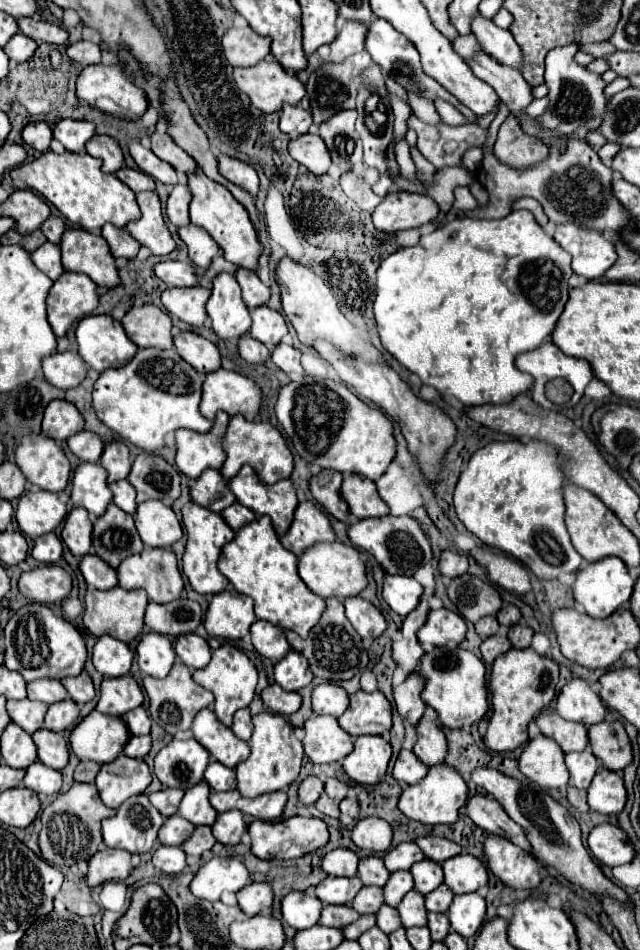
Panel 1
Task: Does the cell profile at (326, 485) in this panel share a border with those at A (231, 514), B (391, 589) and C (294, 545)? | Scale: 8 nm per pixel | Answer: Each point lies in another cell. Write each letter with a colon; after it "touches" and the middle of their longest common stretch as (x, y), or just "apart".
A: apart
B: apart
C: touches (322, 507)

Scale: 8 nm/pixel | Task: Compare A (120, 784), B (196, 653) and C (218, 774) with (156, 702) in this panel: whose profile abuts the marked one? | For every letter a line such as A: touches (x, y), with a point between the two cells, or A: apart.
A: apart
B: touches (184, 663)
C: apart

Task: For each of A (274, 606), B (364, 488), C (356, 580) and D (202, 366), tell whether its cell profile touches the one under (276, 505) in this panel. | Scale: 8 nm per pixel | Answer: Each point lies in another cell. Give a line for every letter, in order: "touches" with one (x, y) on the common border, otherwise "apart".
A: touches (271, 523)
B: apart
C: apart
D: apart

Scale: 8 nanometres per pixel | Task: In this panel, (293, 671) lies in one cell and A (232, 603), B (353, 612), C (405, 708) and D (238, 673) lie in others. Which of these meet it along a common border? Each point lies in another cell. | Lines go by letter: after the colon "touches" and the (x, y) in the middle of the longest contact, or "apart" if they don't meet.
A: apart
B: apart
C: apart
D: apart

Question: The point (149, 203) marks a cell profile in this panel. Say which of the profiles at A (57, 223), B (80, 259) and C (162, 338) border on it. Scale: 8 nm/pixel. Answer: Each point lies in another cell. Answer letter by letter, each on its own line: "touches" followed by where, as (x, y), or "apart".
A: apart
B: apart
C: apart

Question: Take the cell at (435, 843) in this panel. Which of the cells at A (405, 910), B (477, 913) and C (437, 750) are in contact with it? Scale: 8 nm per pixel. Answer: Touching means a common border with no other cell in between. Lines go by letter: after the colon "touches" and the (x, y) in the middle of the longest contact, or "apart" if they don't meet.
A: apart
B: apart
C: apart

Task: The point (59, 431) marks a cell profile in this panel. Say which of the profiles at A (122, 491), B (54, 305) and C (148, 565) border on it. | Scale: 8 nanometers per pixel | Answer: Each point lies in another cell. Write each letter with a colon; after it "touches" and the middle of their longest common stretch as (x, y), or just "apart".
A: apart
B: apart
C: apart

